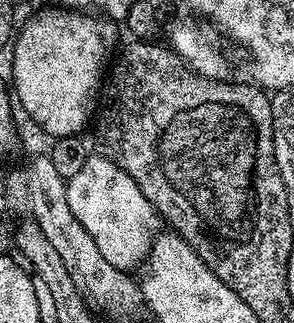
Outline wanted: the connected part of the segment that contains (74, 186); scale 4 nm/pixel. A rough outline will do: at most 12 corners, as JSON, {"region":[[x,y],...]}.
{"region":[[88,155],[69,210],[112,266],[150,256],[161,217],[113,161]]}

